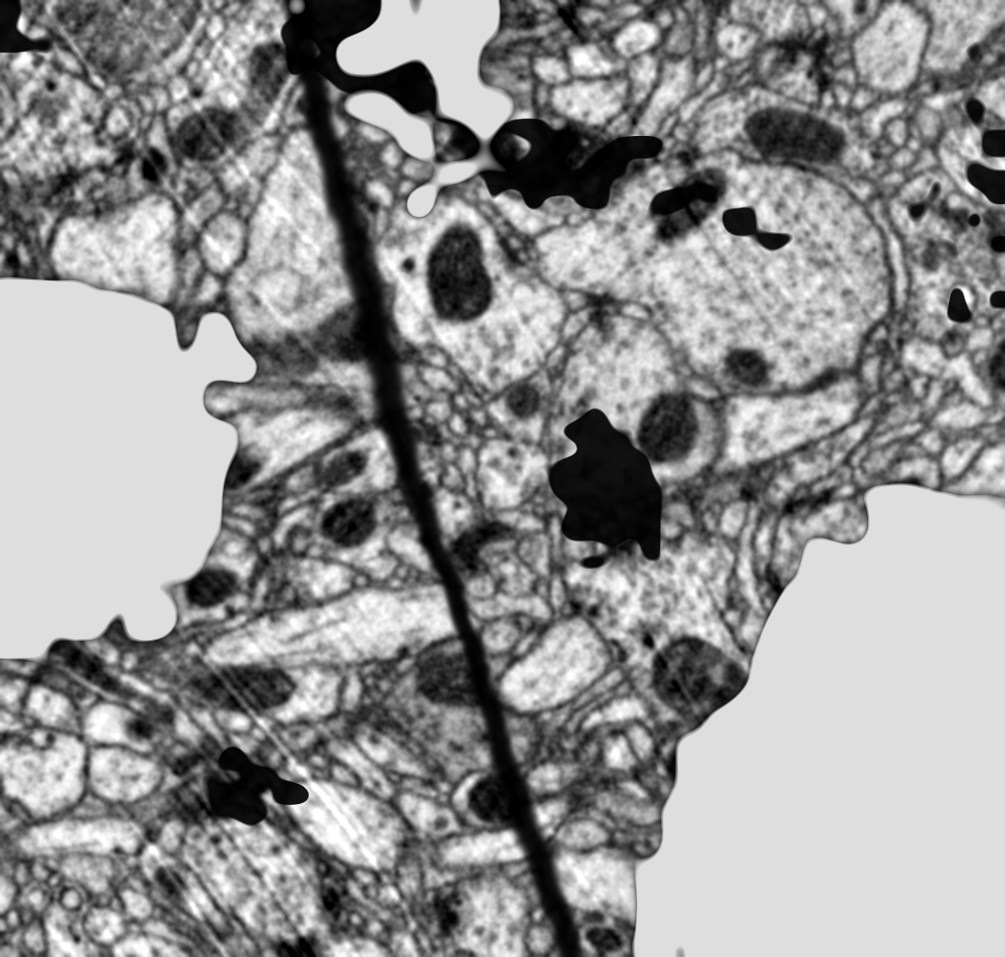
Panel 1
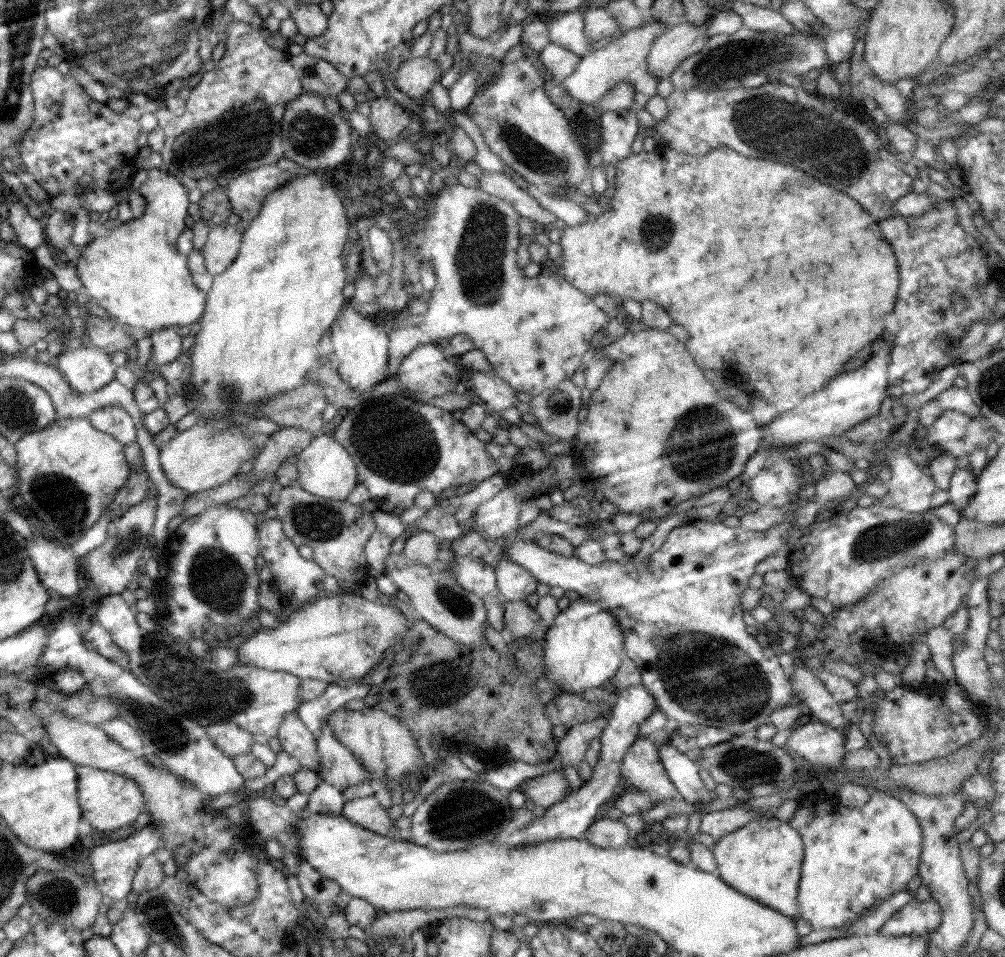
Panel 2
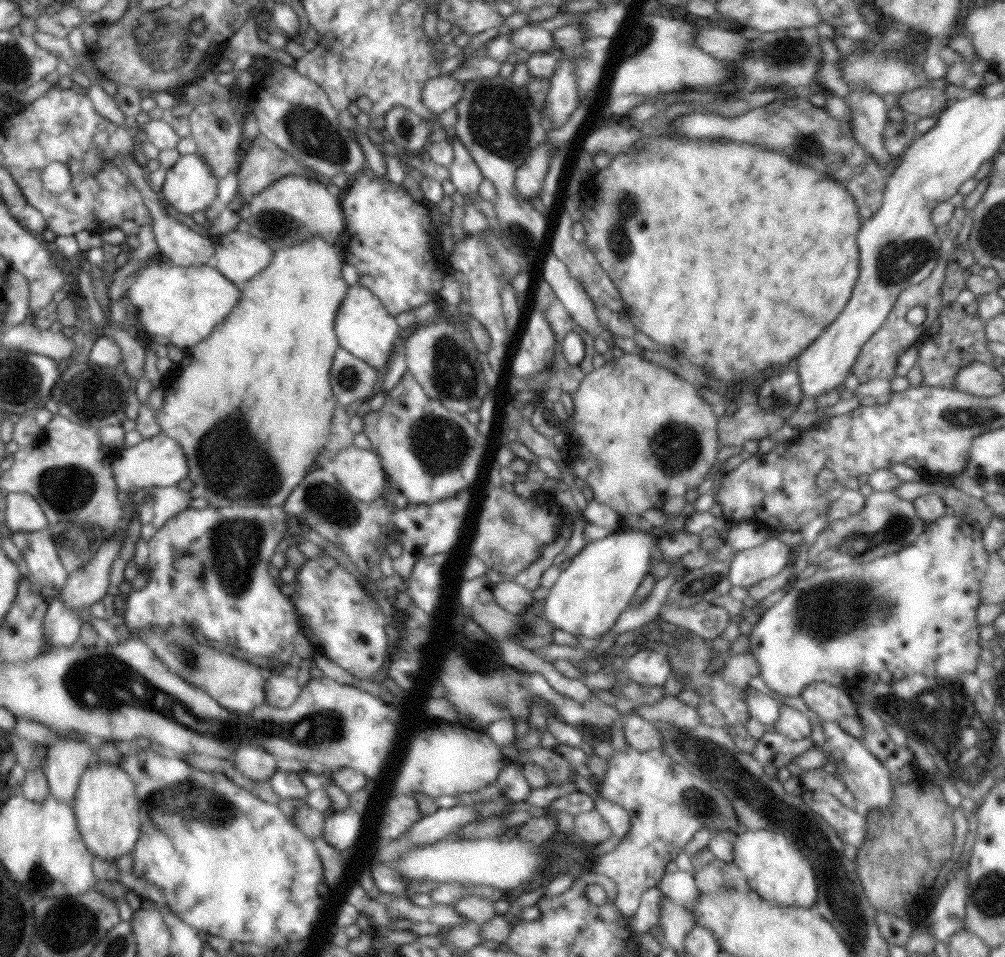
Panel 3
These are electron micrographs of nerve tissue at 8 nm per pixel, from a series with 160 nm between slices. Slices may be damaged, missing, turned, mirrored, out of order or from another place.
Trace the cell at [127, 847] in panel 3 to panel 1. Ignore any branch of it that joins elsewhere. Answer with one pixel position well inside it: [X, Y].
[119, 775]

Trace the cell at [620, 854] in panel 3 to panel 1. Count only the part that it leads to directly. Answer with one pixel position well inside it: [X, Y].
[616, 754]

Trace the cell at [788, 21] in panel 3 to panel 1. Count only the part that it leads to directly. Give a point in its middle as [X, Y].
[855, 8]

